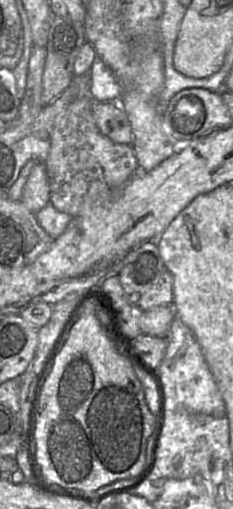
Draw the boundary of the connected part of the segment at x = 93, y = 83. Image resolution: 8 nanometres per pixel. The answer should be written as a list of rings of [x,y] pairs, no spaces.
[[[98,57],[89,72],[89,95],[95,102],[119,102],[123,88],[112,70]]]

